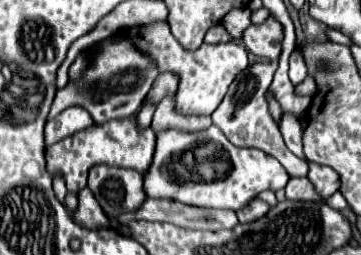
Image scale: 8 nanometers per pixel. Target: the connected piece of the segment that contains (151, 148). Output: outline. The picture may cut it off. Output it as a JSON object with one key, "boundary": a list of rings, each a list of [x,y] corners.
{"boundary":[[[135,116],[129,120],[115,120],[109,124],[87,128],[85,132],[77,132],[73,138],[57,142],[47,148],[47,172],[51,176],[63,176],[67,190],[77,194],[87,186],[89,170],[97,164],[117,166],[117,168],[131,168],[139,174],[147,174],[155,154],[155,132],[153,130],[139,130]]]}

